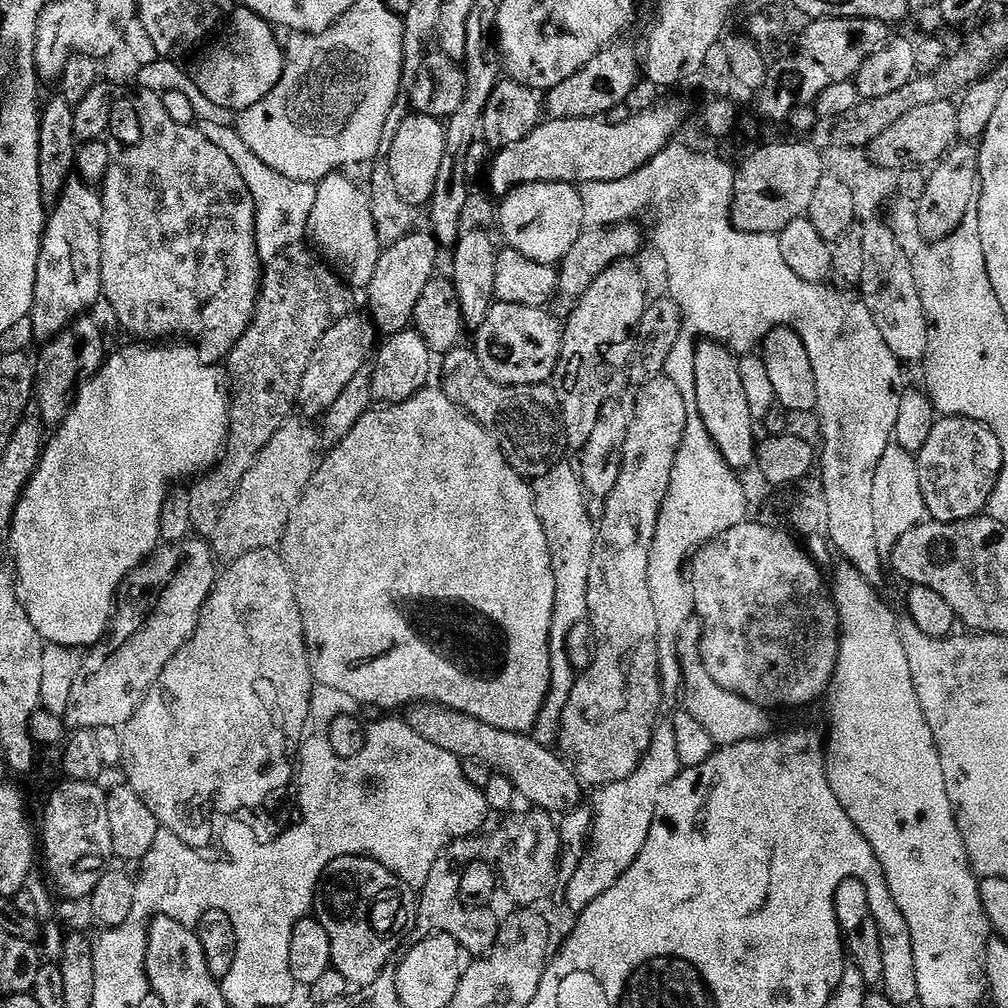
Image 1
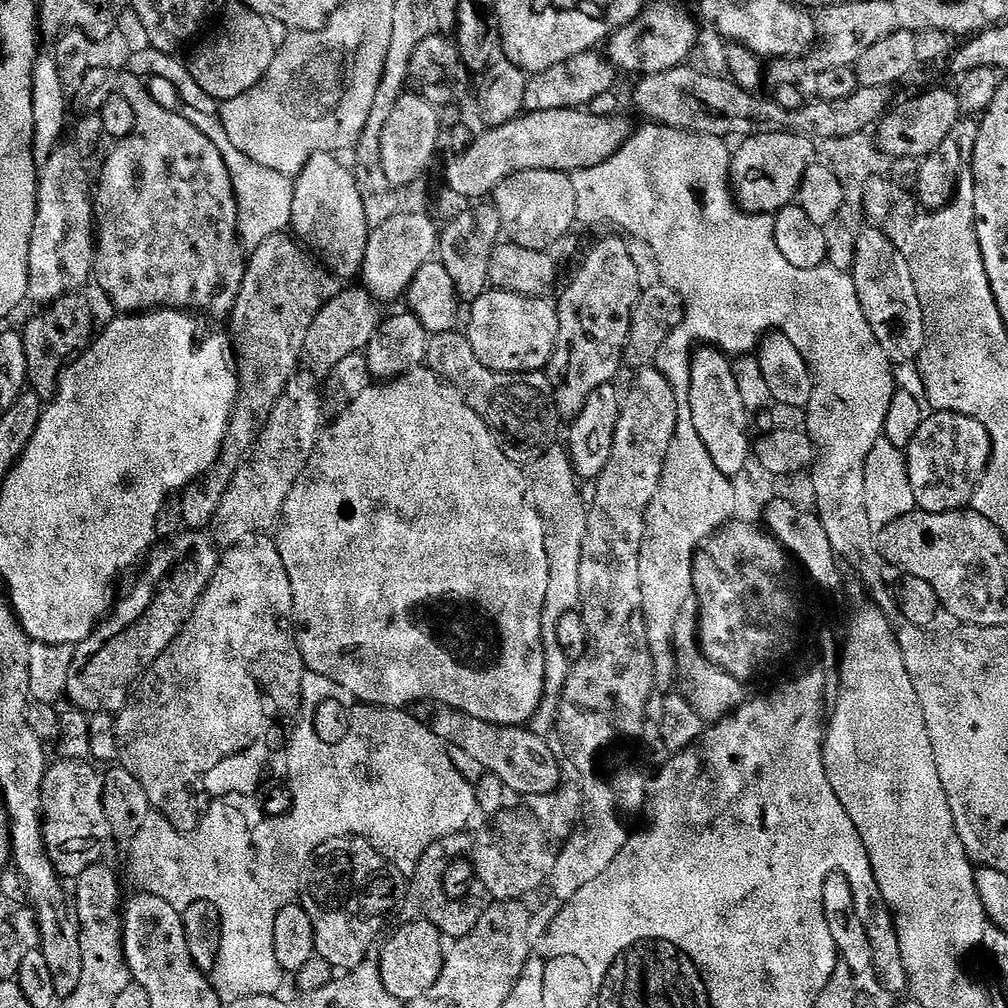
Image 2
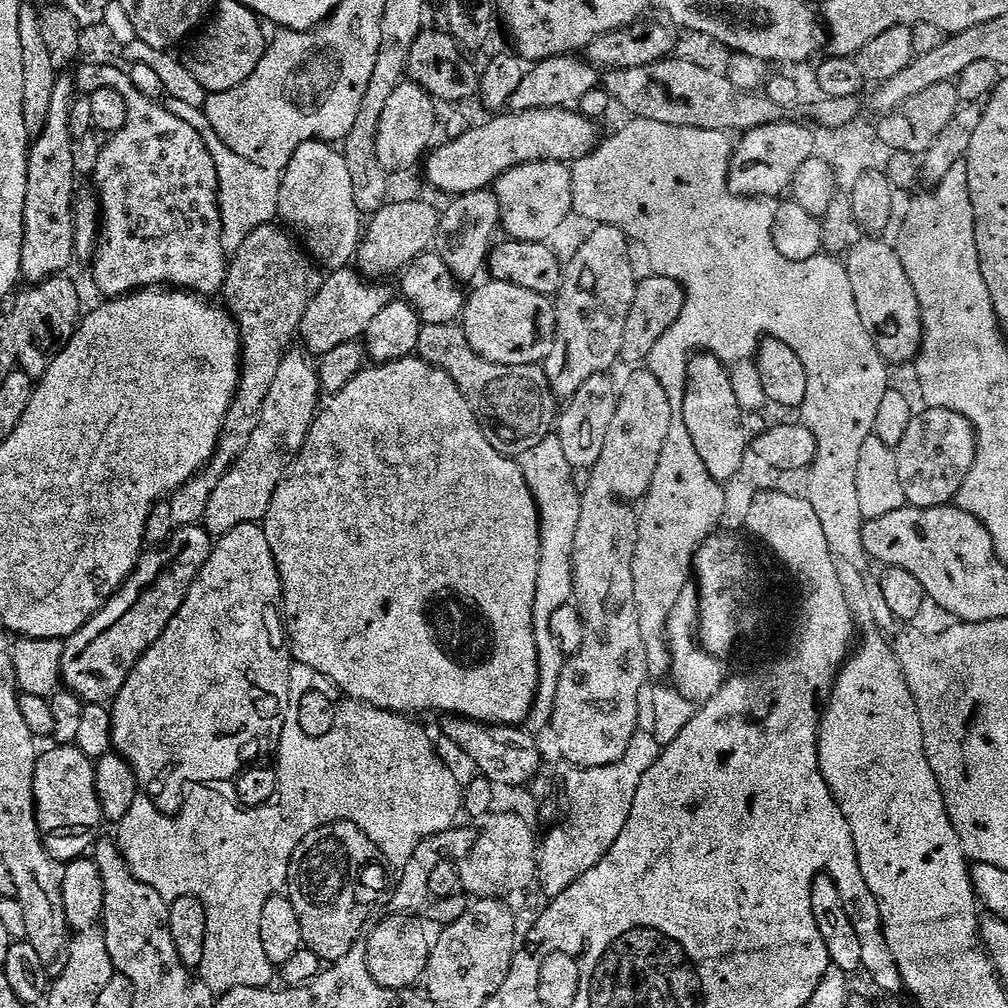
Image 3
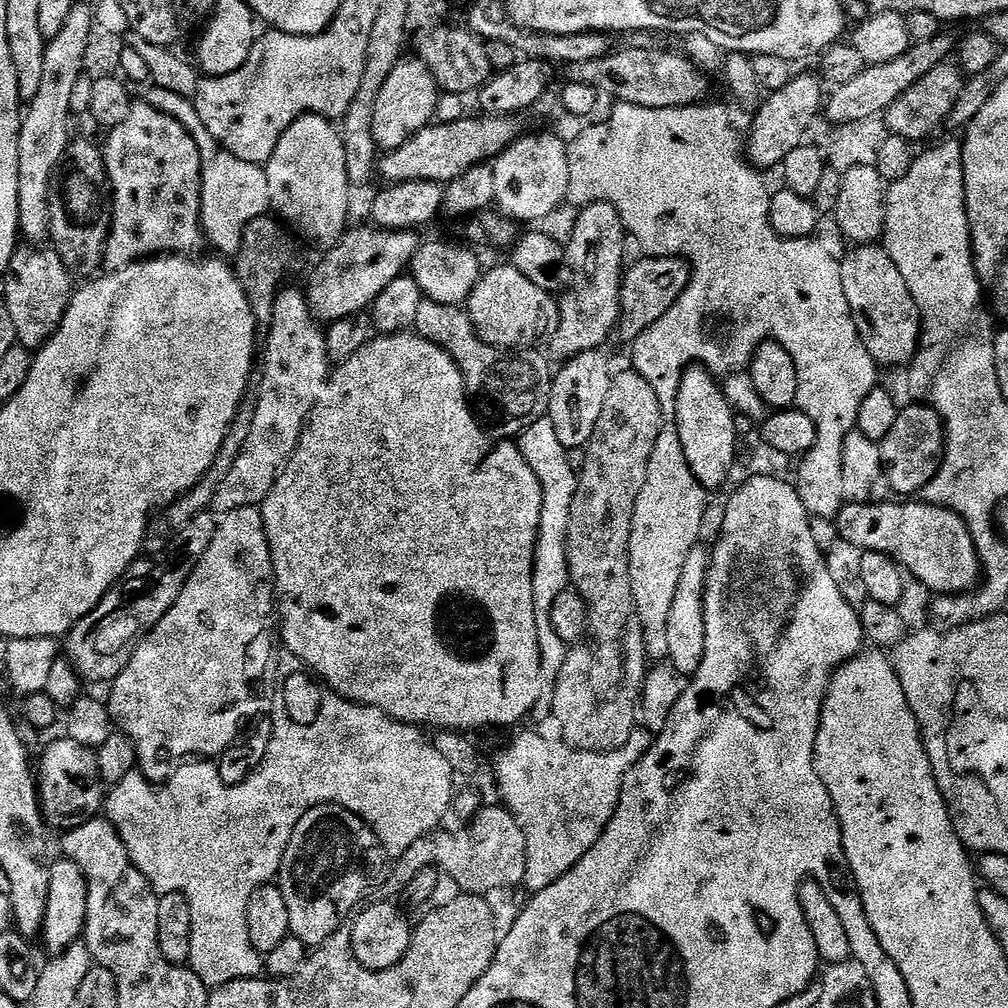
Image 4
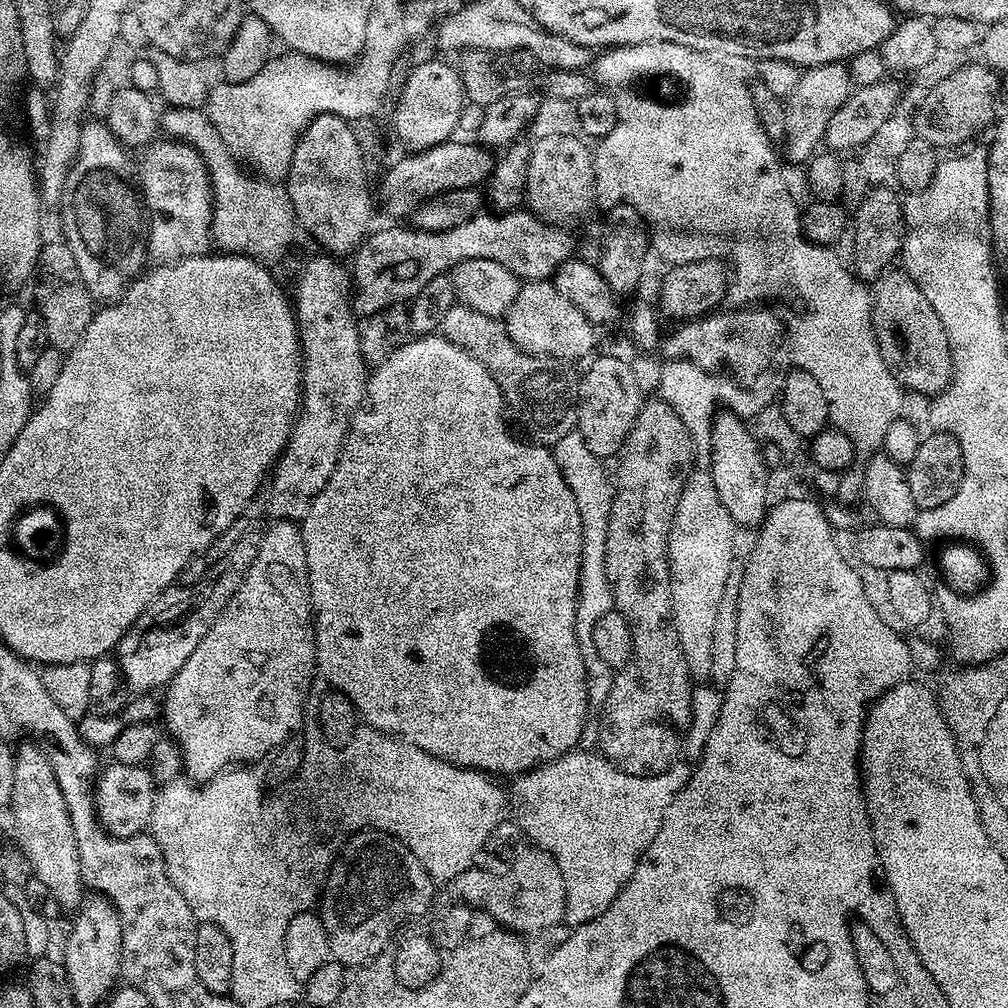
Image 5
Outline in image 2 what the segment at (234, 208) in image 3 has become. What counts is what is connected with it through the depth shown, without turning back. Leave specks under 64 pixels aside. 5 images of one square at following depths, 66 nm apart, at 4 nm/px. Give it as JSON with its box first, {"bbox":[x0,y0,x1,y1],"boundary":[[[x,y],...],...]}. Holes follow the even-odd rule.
{"bbox":[182,106,295,250],"boundary":[[[188,106],[183,107],[182,115],[213,143],[214,148],[218,150],[218,154],[222,155],[223,162],[226,163],[226,170],[229,171],[230,180],[233,183],[233,204],[237,207],[233,235],[236,238],[244,238],[246,240],[246,250],[256,248],[268,236],[279,235],[281,232],[287,231],[292,223],[295,181],[291,177],[279,174],[276,171],[276,212],[241,212],[244,208],[246,210],[250,208],[250,204],[242,204],[242,198],[240,198],[242,196],[242,188],[244,188],[244,192],[248,196],[248,192],[254,192],[254,188],[256,188],[254,180],[262,180],[262,178],[254,178],[254,174],[258,170],[258,163],[249,159],[246,154],[239,150],[238,146],[235,146],[234,142],[231,142],[230,138],[227,137],[226,128],[222,126],[218,116],[201,113],[201,111]]]}

